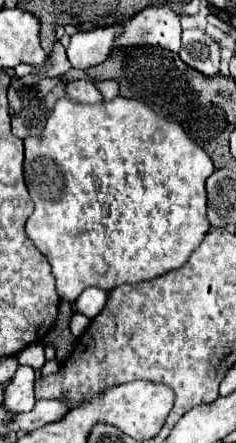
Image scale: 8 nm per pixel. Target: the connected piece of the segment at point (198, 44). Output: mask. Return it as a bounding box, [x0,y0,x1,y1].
[179,29,219,75]

